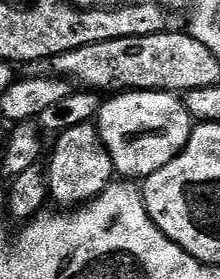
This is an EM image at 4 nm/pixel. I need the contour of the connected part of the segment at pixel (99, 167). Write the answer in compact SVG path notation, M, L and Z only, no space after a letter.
M94 121L85 124L77 124L77 128L69 128L65 133L54 139L55 147L51 150L51 159L45 162L45 181L47 193L52 203L56 202L59 208L78 208L91 202L105 188L110 186L116 177L115 165L105 148L105 144L99 135L99 127Z

